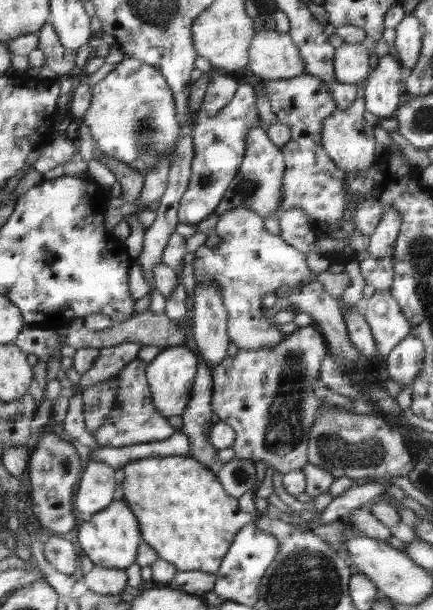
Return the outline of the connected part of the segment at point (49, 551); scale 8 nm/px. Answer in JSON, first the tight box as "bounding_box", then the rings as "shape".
{"bounding_box":[43,535,81,575],"shape":[[[62,535],[52,536],[43,546],[44,560],[57,572],[72,575],[76,570],[76,561],[81,557],[74,544],[65,540]]]}

